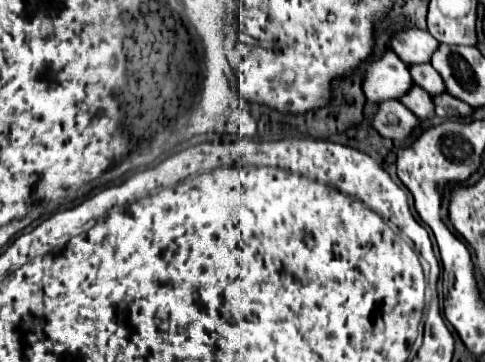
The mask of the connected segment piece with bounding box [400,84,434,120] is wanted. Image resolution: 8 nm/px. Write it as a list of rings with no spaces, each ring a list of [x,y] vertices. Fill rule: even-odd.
[[[412,84],[412,88],[408,90],[408,96],[400,96],[400,102],[422,120],[434,116],[434,106],[432,106],[430,94],[424,92],[418,84]]]

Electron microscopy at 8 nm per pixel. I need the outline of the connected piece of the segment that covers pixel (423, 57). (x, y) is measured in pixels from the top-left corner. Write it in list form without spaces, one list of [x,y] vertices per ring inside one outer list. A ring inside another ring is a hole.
[[[406,28],[398,34],[394,34],[390,40],[390,48],[406,64],[430,62],[430,56],[436,50],[436,46],[438,46],[438,42],[432,38],[432,34],[428,30],[420,30],[420,28]]]

